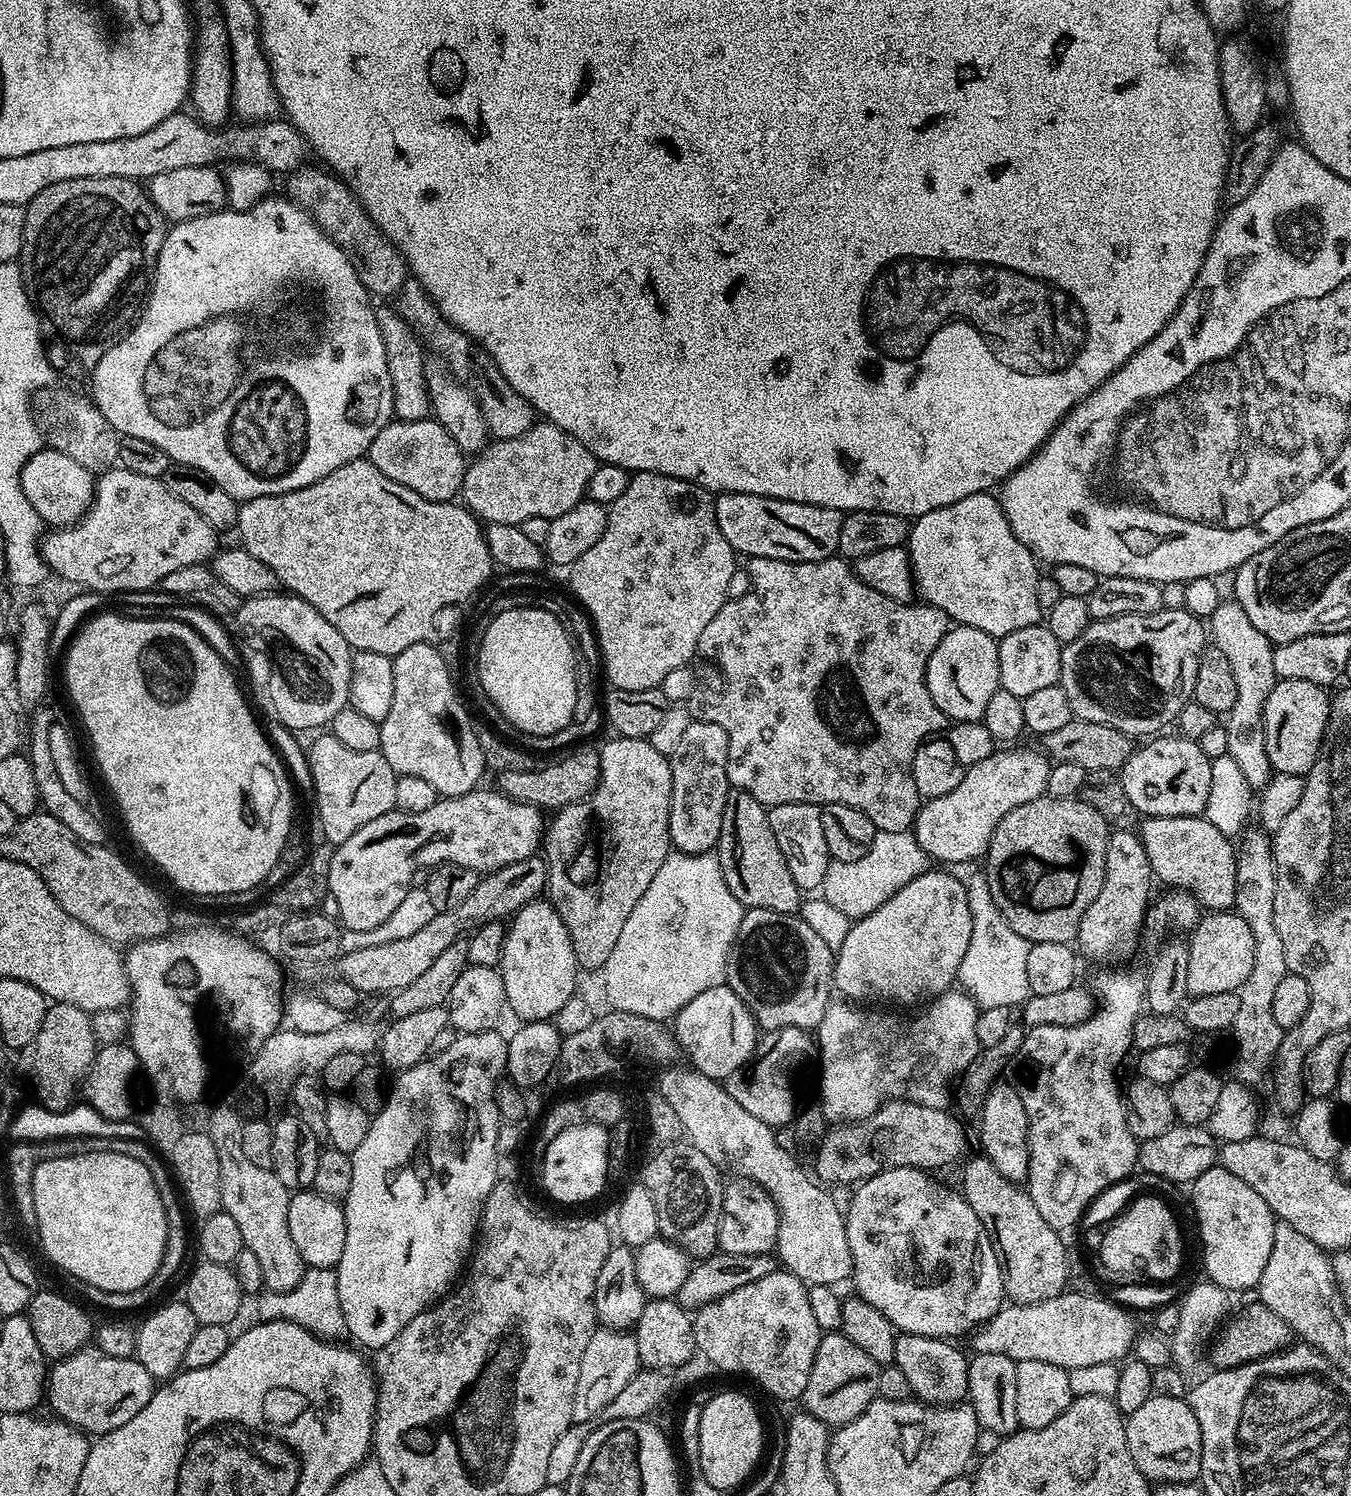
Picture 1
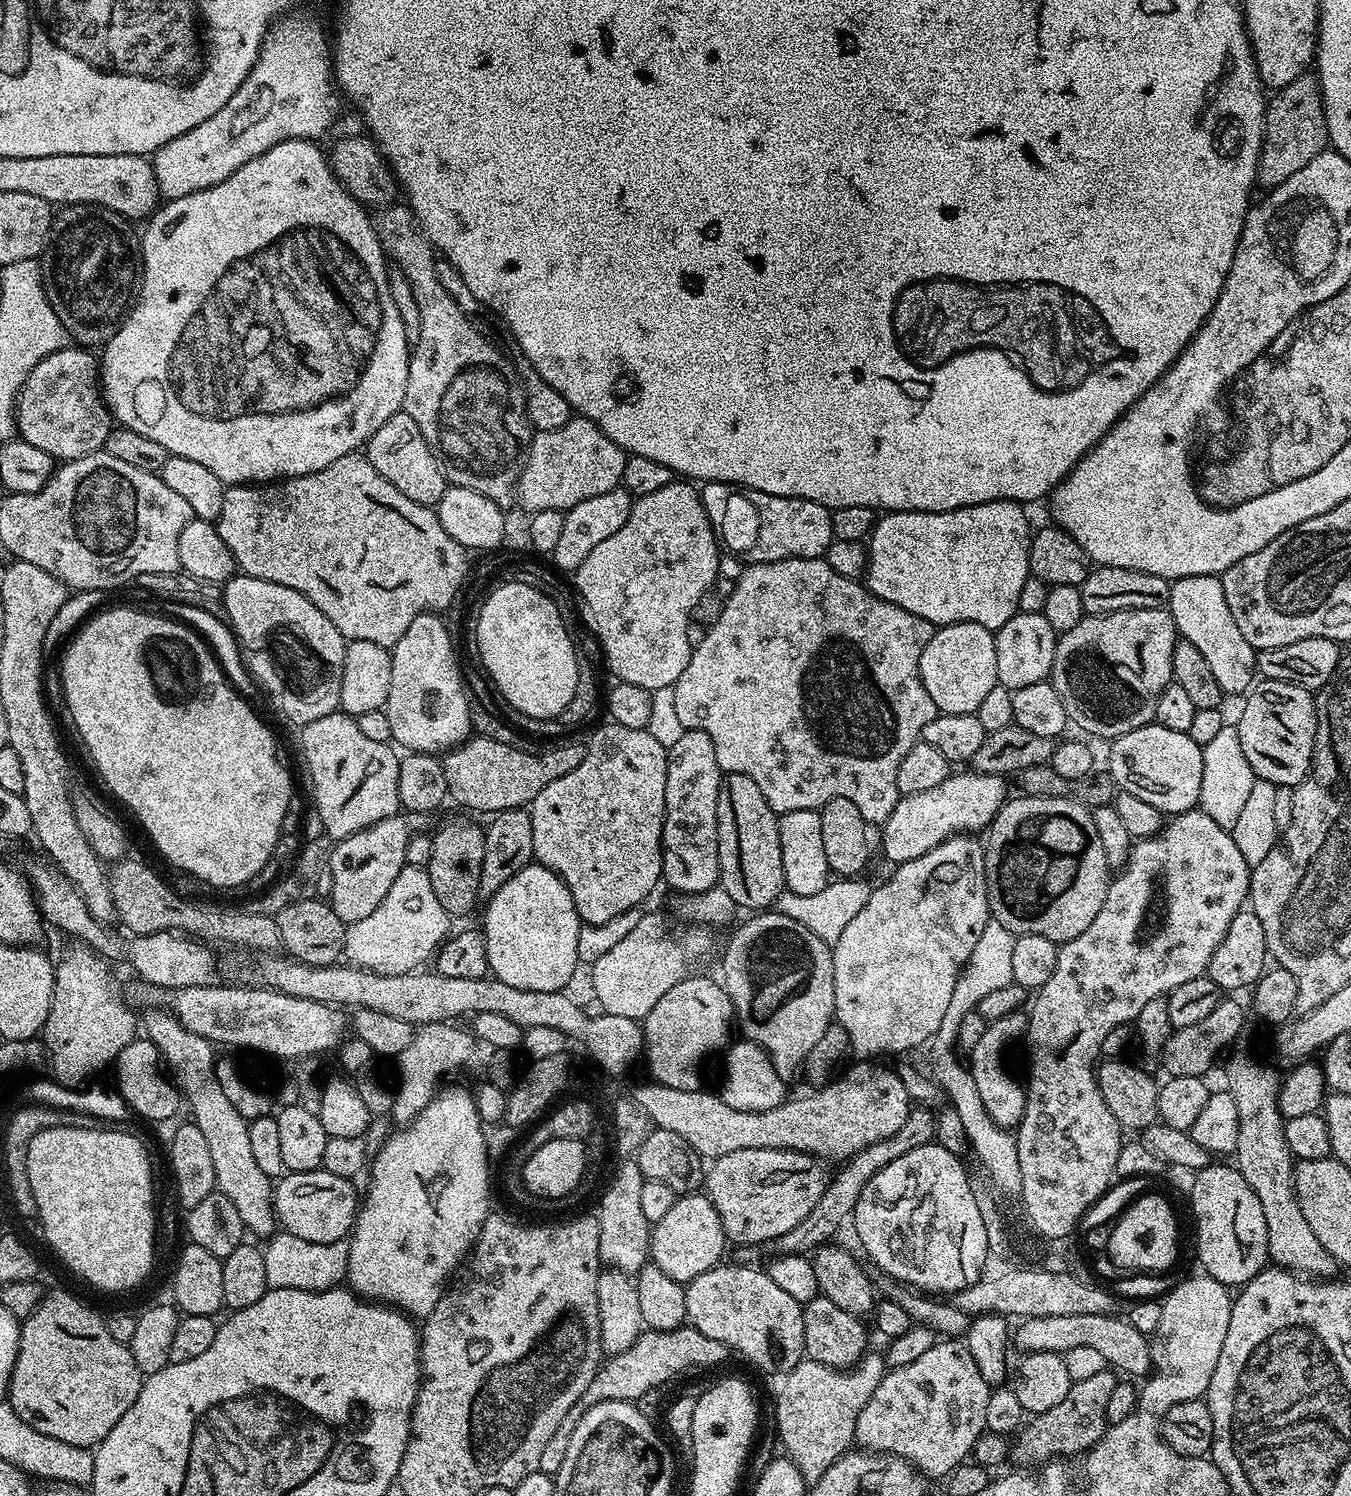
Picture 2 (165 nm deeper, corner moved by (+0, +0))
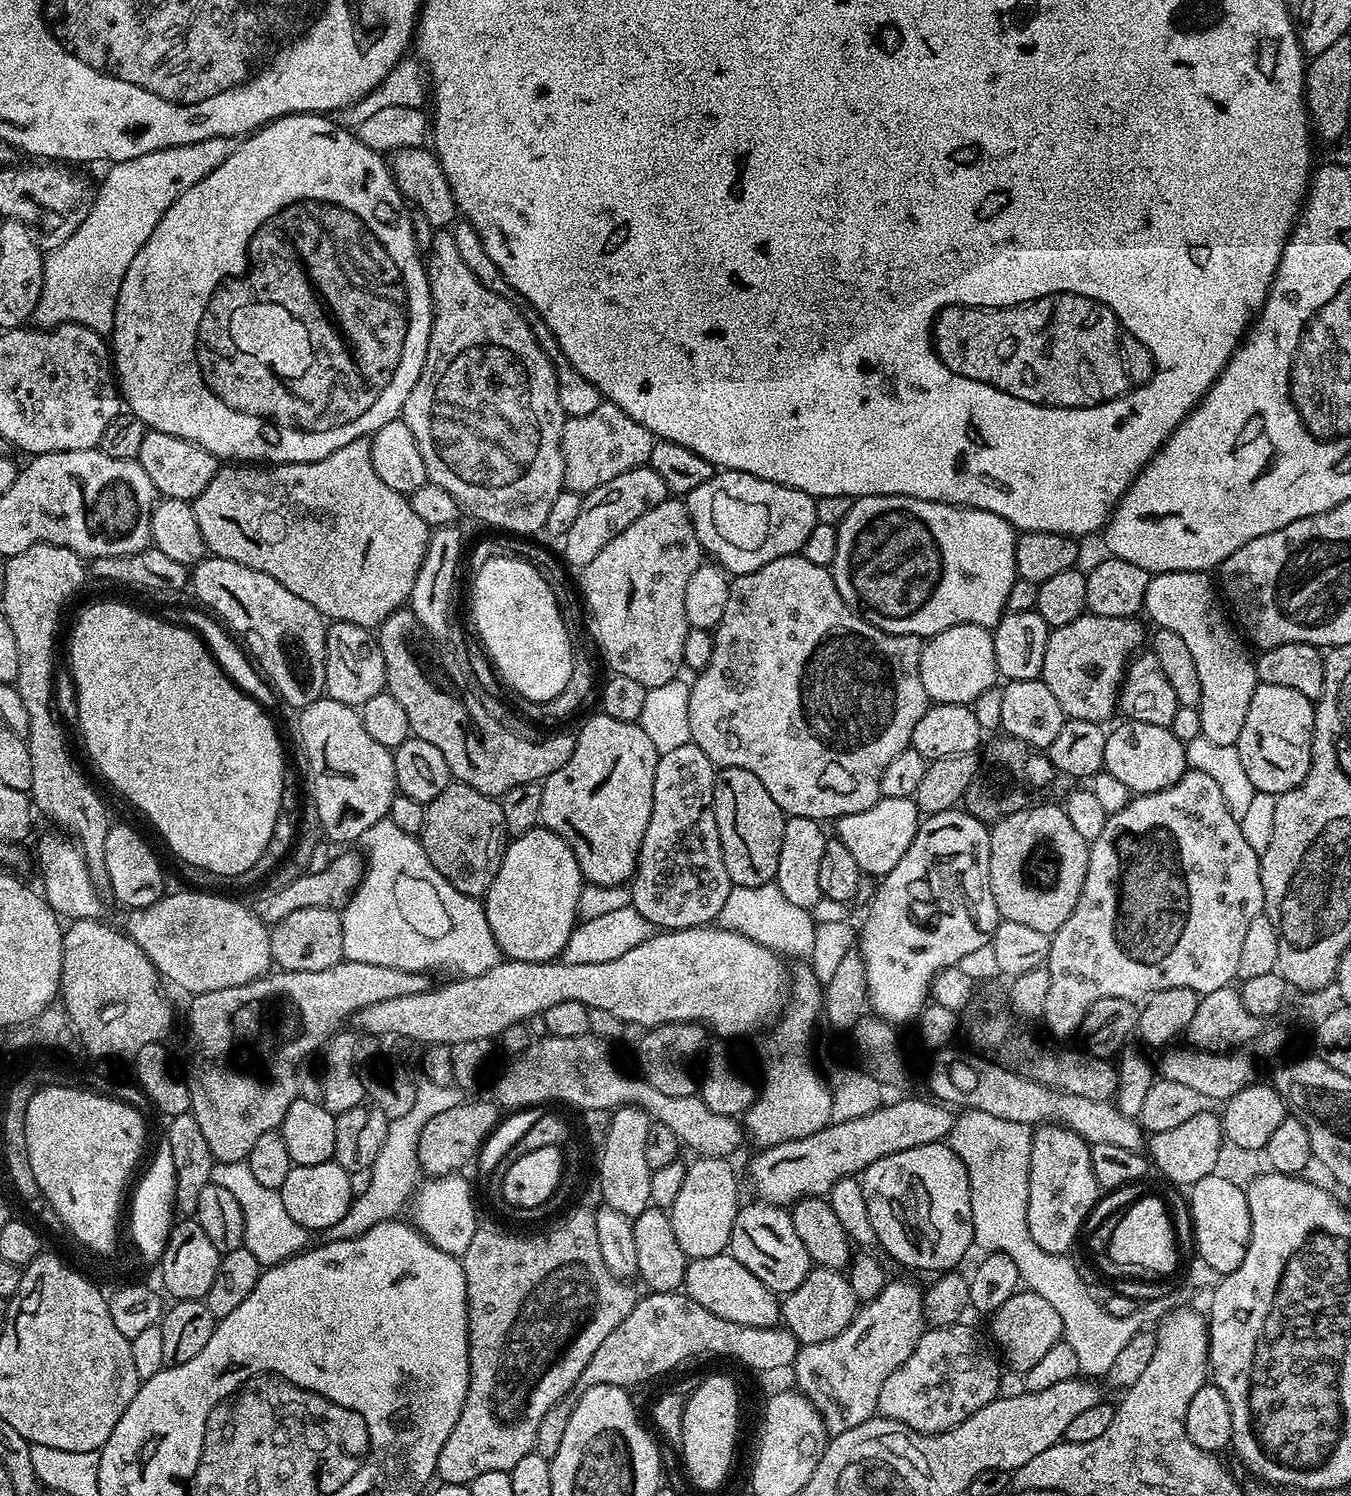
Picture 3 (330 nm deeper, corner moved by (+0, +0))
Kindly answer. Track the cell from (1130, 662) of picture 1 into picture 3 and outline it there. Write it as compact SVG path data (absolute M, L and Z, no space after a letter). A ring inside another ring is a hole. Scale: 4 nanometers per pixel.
M1085 614L1074 618L1074 622L1066 626L1058 626L1049 631L1046 658L1042 662L1040 679L1046 686L1050 686L1054 698L1058 698L1058 706L1062 706L1065 717L1073 720L1089 720L1099 724L1108 722L1112 715L1117 715L1120 684L1124 680L1124 673L1134 653L1141 647L1139 644L1143 640L1145 643L1146 640L1146 632L1144 636L1144 628L1138 621L1139 619L1130 616L1106 618Z

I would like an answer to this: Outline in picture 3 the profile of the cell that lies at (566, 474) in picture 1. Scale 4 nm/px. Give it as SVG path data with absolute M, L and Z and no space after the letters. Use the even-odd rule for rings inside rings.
M602 402L590 414L567 417L560 439L567 491L583 494L618 478L618 474L626 474L626 470L645 467L653 443L652 432L616 404Z

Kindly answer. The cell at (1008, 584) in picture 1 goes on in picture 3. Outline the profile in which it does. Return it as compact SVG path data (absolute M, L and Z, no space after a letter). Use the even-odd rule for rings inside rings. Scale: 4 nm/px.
M862 496L853 499L849 513L839 522L836 533L838 534L838 550L834 550L834 562L830 566L834 586L848 605L863 620L878 626L878 630L890 634L910 634L927 638L937 636L942 630L950 630L950 626L959 624L973 624L992 630L995 629L996 623L1006 615L1006 597L1010 594L1010 586L1014 586L1014 582L1018 579L1014 562L1018 532L1010 522L1006 522L1006 518L1002 518L998 514L909 496Z

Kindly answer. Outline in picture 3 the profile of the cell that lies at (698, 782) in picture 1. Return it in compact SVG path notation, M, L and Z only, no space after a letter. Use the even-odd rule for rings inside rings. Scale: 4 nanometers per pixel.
M690 742L686 746L677 746L675 750L660 753L660 761L654 774L654 806L650 814L650 826L646 826L646 834L642 838L642 846L636 855L636 872L630 881L630 889L632 888L631 907L636 908L638 914L642 914L642 918L646 918L646 922L650 922L657 929L702 928L711 925L719 917L722 906L726 906L726 898L734 887L732 879L726 874L726 866L722 858L720 835L718 834L718 826L716 825L714 810L712 809L716 774L717 769L710 762L710 758L706 758L706 754L702 754L702 750L698 750L698 746L694 743Z

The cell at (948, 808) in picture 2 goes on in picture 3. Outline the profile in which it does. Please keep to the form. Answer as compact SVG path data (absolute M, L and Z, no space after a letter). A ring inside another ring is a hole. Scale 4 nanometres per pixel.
M885 796L874 806L870 806L870 810L841 816L839 820L835 821L834 836L835 839L842 842L842 846L846 846L846 850L850 850L850 854L854 854L854 862L858 862L861 873L872 878L882 878L887 872L894 870L894 866L898 866L902 854L906 854L906 850L910 850L910 846L914 842L914 834L920 829L921 819L922 813L917 808L915 799Z

